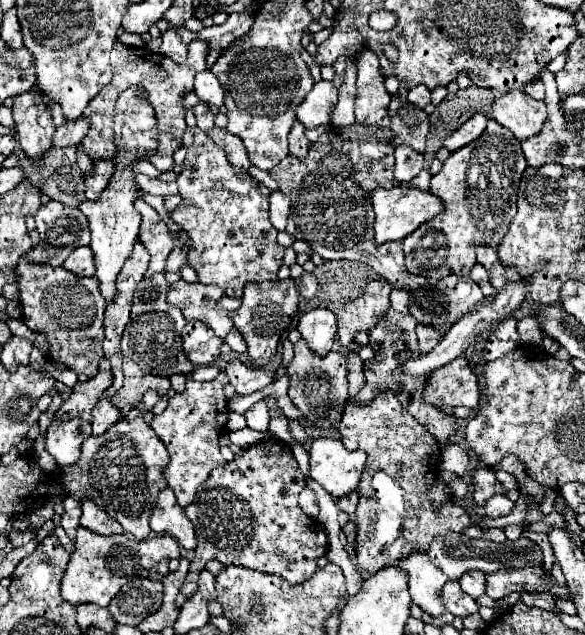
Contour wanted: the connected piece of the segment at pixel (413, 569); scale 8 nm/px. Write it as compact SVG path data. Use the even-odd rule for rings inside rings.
M412 553L404 557L398 567L406 569L410 575L408 587L412 601L430 617L440 617L446 611L442 601L442 585L448 581L448 577L436 569L424 553Z

